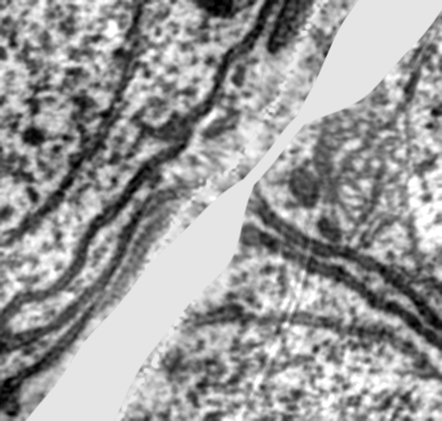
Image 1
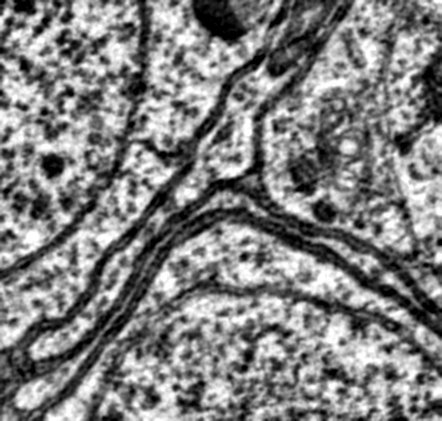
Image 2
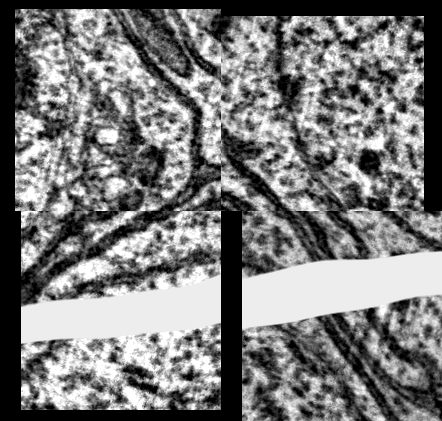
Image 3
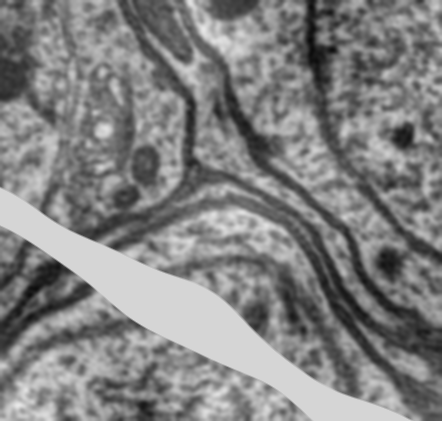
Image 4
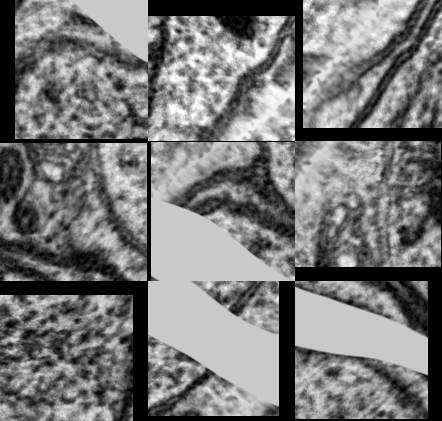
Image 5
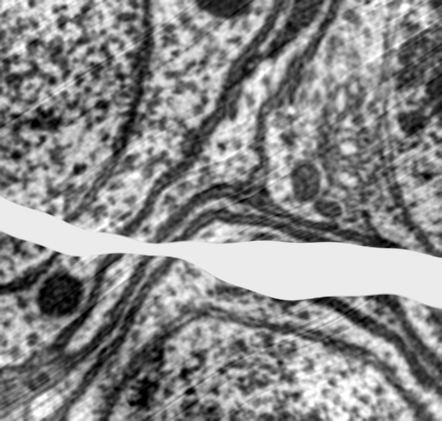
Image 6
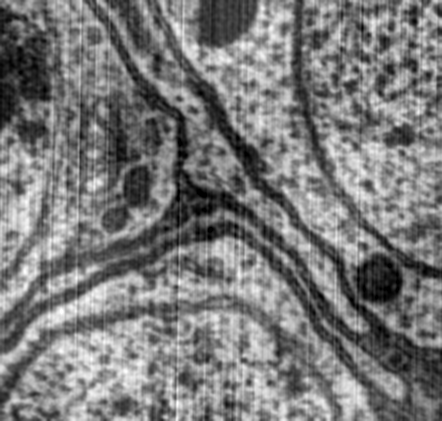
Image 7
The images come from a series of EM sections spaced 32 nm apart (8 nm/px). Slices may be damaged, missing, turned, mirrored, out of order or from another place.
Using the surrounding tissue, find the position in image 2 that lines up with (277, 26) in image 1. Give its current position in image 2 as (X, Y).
(284, 46)

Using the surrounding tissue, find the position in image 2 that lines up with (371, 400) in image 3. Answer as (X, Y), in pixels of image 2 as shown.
(92, 372)

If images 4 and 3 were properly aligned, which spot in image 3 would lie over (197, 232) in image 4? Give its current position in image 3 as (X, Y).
(202, 223)

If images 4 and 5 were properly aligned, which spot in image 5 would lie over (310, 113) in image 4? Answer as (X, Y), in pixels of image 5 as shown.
(158, 106)

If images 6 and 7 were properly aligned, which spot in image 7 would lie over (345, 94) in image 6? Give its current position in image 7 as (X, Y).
(98, 104)

